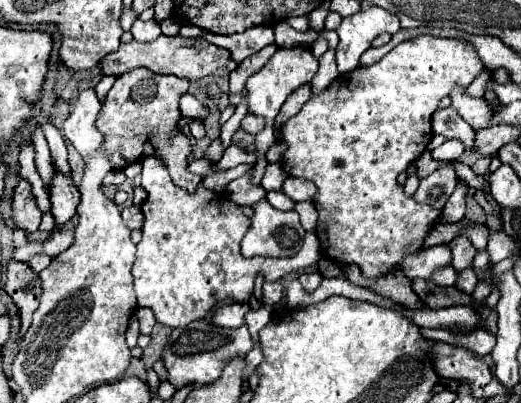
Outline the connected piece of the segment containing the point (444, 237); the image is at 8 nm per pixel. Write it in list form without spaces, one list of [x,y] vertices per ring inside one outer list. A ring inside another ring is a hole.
[[[466,218],[460,220],[458,224],[442,224],[442,222],[438,222],[438,224],[430,230],[430,234],[426,236],[424,248],[434,246],[434,244],[448,244],[452,238],[456,238],[456,236],[460,234],[460,228],[466,226],[466,224],[468,224]]]

